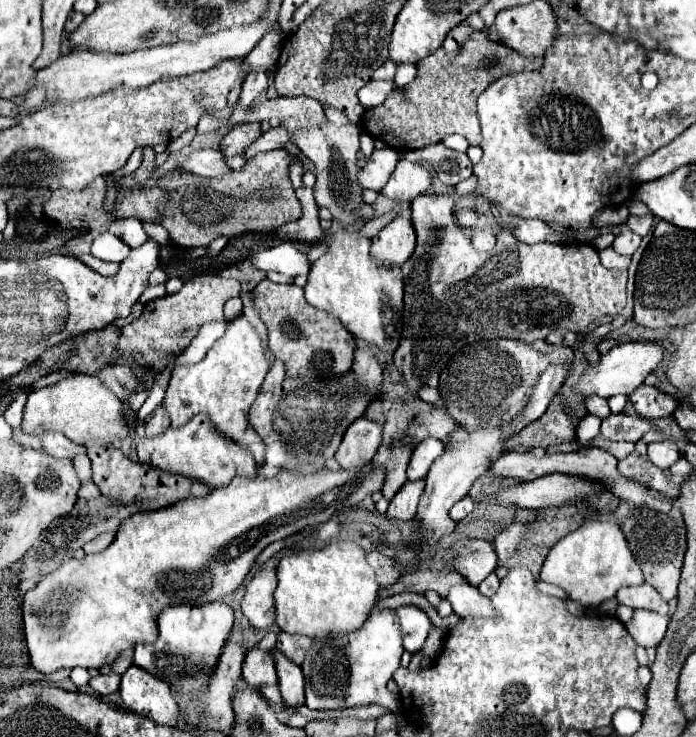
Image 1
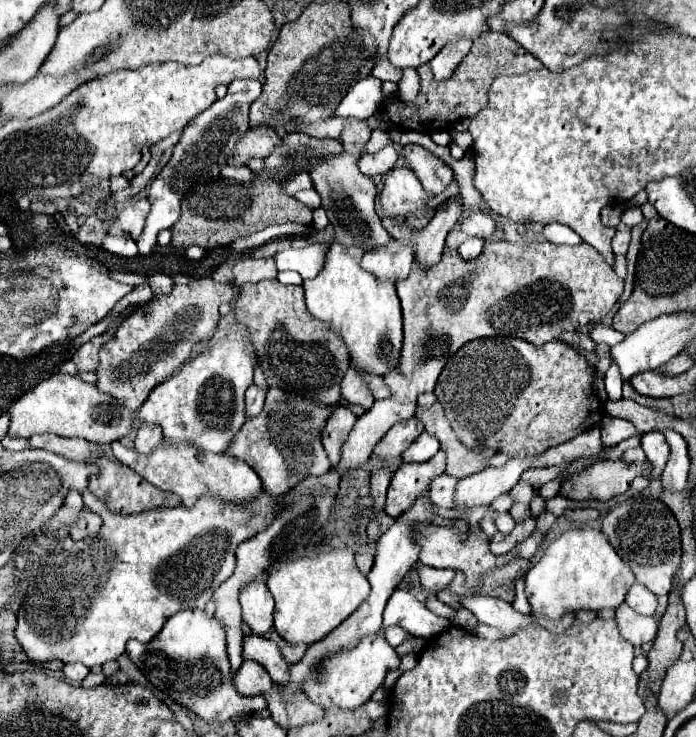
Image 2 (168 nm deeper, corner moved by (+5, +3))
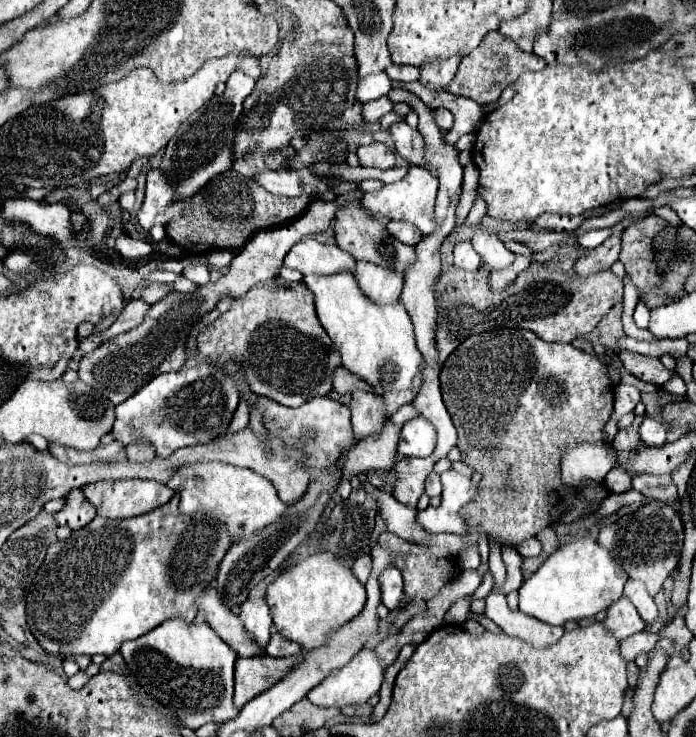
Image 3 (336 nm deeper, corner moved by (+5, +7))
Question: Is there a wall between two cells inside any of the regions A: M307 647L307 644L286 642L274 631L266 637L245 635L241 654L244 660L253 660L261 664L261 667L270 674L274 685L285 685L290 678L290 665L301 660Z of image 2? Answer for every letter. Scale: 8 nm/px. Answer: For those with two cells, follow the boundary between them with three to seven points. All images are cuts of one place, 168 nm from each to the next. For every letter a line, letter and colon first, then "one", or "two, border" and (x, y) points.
A: two, border (266, 636), (277, 646), (280, 655), (289, 665)

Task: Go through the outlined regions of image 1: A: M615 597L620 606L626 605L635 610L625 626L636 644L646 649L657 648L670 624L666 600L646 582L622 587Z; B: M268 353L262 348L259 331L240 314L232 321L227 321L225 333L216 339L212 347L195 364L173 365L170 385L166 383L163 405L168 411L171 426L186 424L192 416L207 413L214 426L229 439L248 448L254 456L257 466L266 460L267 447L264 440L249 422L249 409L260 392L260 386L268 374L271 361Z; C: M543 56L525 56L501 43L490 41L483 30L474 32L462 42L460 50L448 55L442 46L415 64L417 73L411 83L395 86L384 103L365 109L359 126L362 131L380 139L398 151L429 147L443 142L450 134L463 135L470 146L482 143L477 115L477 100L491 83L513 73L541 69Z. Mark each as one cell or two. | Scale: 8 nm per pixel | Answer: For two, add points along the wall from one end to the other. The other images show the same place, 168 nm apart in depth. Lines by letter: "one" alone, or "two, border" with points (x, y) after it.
A: two, border (635, 610), (646, 609), (660, 614), (667, 614)
B: one
C: one

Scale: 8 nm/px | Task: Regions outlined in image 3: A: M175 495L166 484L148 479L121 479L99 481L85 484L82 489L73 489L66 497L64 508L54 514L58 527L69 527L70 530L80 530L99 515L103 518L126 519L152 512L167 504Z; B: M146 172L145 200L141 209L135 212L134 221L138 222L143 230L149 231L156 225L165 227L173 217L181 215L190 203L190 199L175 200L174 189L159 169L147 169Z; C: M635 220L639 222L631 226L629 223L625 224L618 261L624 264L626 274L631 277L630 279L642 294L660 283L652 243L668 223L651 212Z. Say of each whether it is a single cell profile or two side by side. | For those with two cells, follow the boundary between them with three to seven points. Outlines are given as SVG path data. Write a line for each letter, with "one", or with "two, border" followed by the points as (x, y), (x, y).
A: two, border (82, 489), (81, 491), (85, 498), (93, 506), (97, 514)
B: one
C: one

